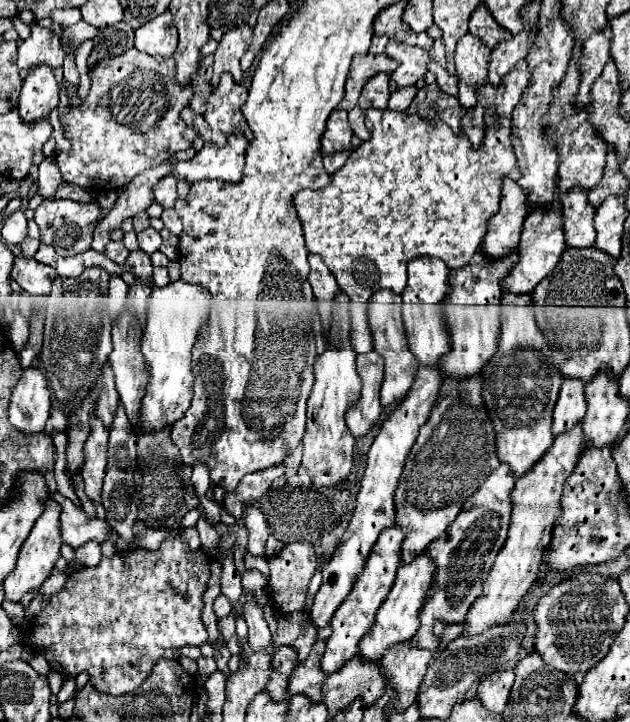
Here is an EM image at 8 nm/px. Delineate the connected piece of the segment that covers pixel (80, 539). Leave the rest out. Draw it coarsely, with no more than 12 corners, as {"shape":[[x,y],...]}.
{"shape":[[59,492],[59,524],[65,544],[79,548],[87,540],[103,542],[109,524],[87,518]]}

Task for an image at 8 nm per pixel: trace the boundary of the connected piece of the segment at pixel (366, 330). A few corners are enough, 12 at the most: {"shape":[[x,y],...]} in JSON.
{"shape":[[349,304],[351,344],[357,354],[373,350],[367,304]]}

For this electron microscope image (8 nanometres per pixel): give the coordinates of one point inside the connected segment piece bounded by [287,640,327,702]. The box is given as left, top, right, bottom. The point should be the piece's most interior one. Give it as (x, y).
(308, 677)

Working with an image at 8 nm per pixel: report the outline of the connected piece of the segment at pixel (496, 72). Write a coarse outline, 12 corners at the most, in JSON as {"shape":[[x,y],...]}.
{"shape":[[539,4],[523,8],[527,28],[491,52],[495,88],[531,52]]}

